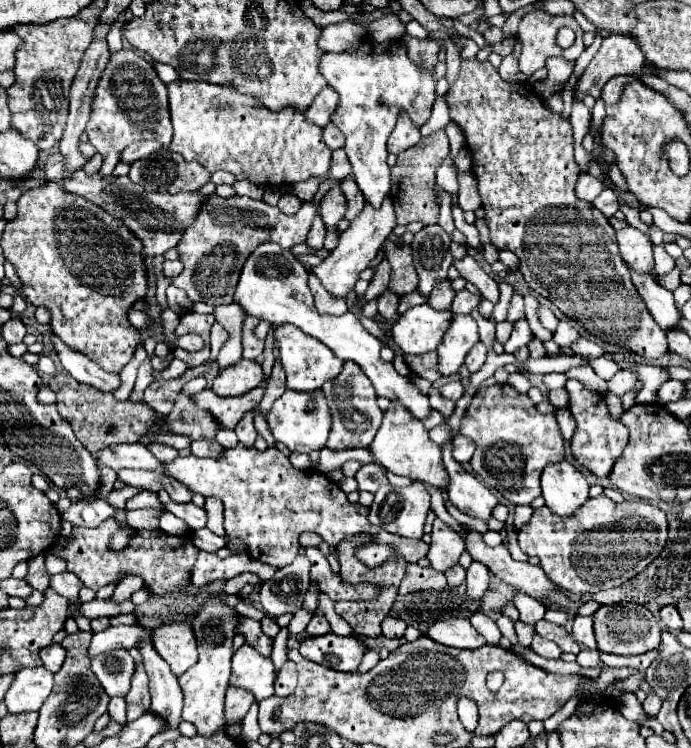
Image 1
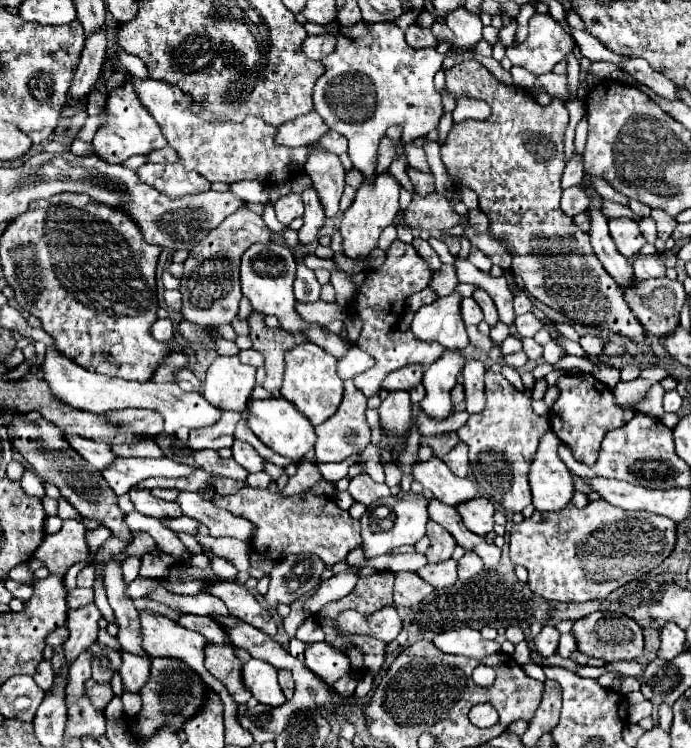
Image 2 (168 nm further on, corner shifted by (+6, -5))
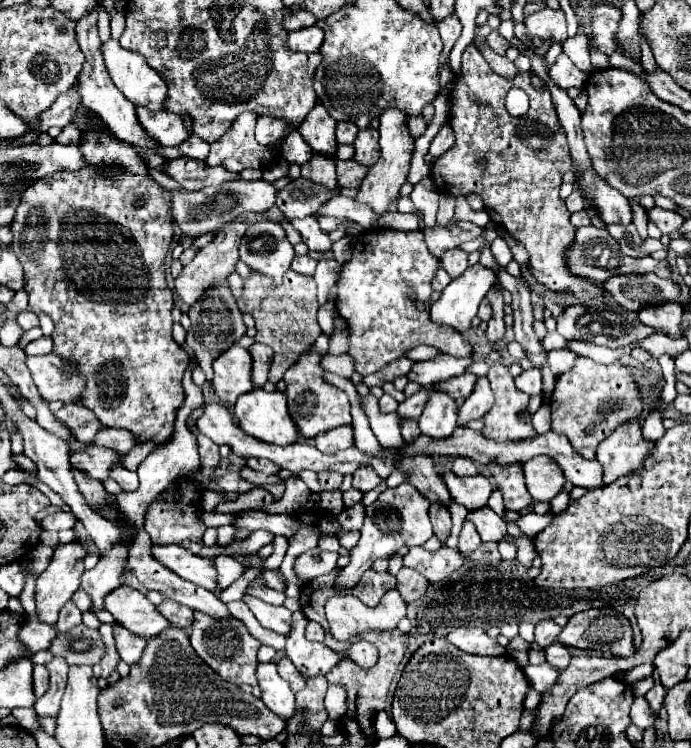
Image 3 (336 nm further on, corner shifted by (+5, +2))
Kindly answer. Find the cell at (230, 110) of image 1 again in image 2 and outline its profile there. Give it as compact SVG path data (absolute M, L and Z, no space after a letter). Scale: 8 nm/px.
M127 76L133 82L141 104L151 112L157 124L163 130L169 146L177 152L179 162L185 170L195 170L205 176L209 182L241 182L241 180L257 180L261 184L283 184L289 180L291 170L295 166L305 166L309 156L315 152L315 146L281 146L275 142L275 126L269 126L261 118L247 116L243 122L205 122L199 114L191 110L191 100L167 82L157 82L153 78L139 80L135 76Z

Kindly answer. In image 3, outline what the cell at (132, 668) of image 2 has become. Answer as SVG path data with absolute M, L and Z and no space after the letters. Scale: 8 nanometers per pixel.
M114 623L112 625L114 629L114 639L116 639L116 649L118 649L118 655L128 663L136 663L146 647L146 639L142 639L140 635L136 633L130 633L126 627Z

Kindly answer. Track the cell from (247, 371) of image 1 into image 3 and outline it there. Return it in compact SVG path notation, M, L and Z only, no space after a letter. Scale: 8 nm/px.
M238 343L224 351L212 367L212 387L218 393L220 401L236 403L242 393L254 389L254 385L250 383L250 353Z

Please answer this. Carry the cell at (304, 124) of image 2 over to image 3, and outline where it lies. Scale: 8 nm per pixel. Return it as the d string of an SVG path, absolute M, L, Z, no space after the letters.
M258 117L256 121L256 139L262 145L276 145L282 135L286 135L286 125L282 119L270 119L270 117Z

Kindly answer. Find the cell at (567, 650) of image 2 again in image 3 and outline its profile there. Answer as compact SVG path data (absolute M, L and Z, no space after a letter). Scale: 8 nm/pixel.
M552 643L546 649L546 663L552 665L556 671L564 671L570 663L570 653L562 643Z

